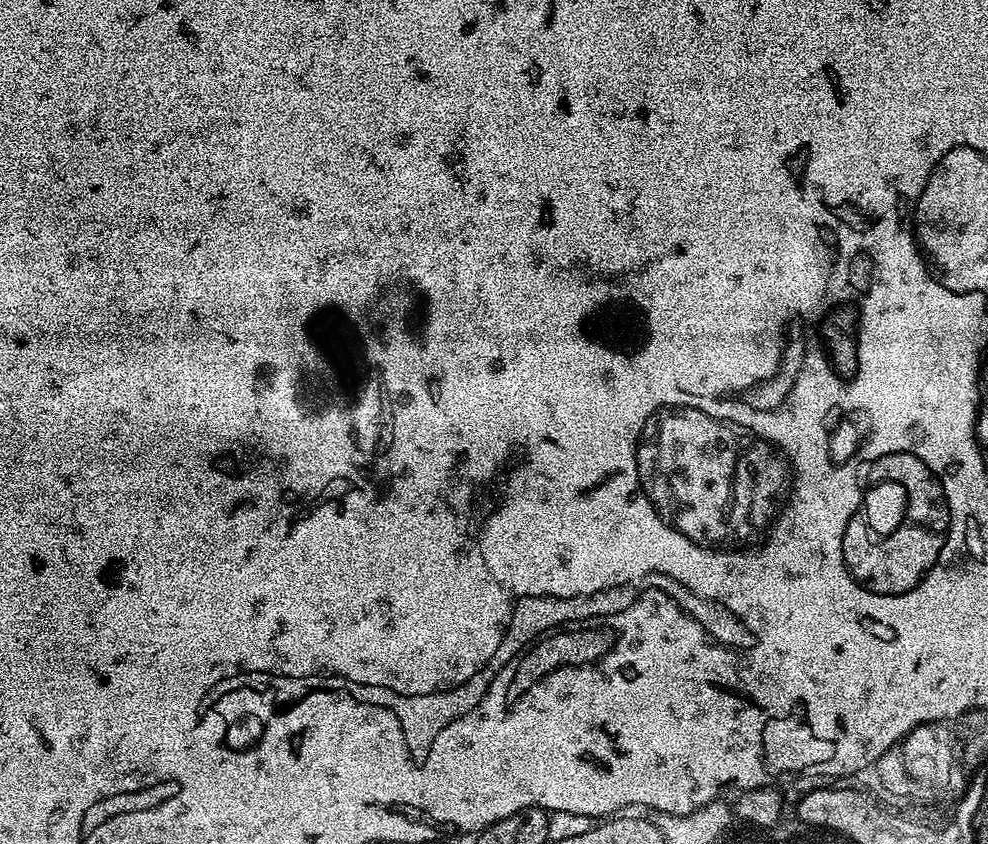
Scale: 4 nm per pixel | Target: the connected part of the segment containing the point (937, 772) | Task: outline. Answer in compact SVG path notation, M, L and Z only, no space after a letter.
M941 721L920 724L909 731L899 743L888 748L881 757L880 776L886 782L886 786L890 786L893 796L933 799L936 794L935 788L948 781L950 768L956 759L953 731L949 725Z

